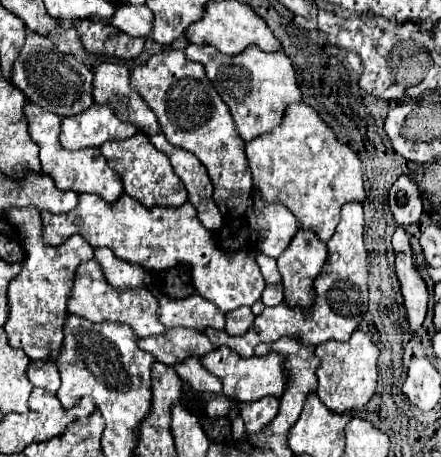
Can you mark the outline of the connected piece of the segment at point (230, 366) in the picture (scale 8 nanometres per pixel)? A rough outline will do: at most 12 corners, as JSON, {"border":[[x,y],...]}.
{"border":[[232,349],[200,361],[240,403],[280,399],[286,357],[244,359]]}

